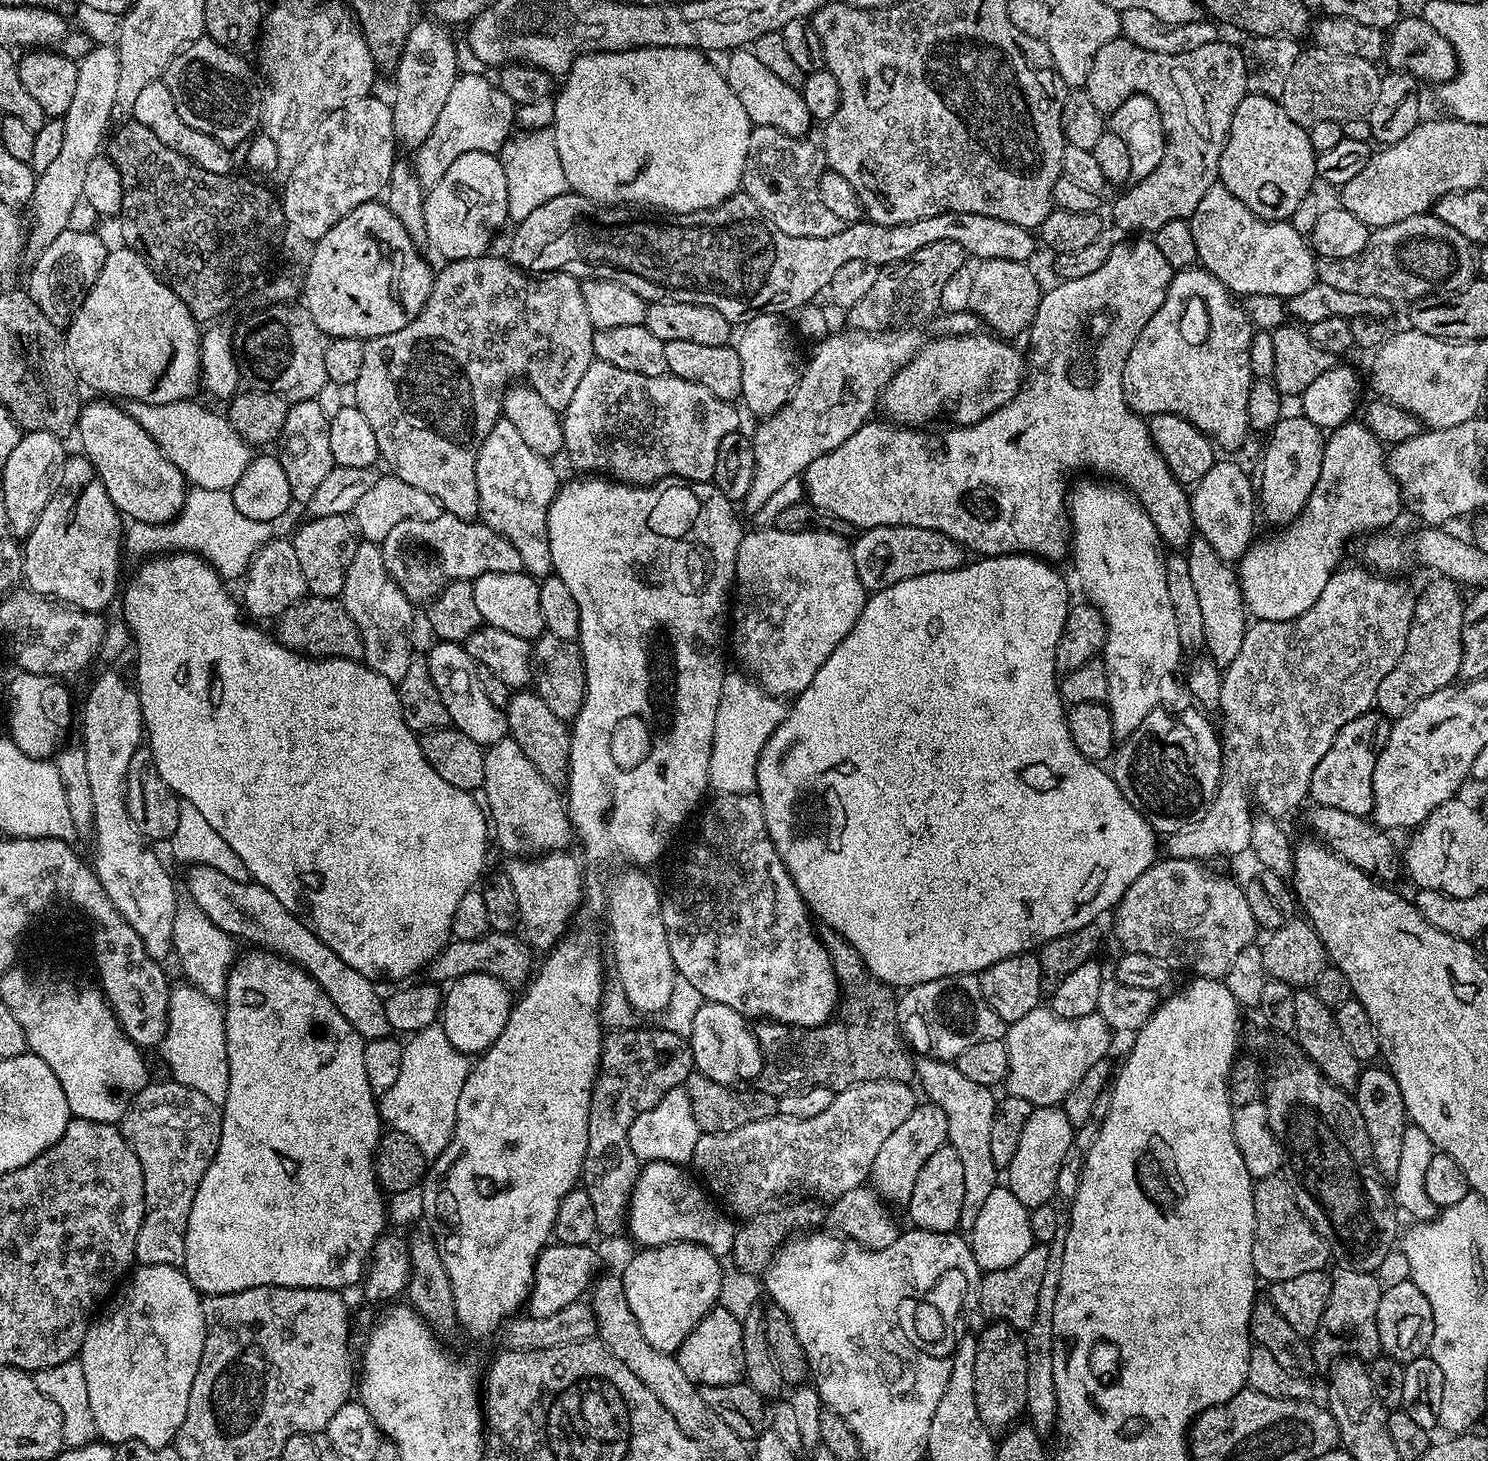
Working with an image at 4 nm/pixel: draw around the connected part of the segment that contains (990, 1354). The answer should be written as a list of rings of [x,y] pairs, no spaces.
[[[988,1322],[976,1336],[974,1402],[982,1422],[990,1430],[1007,1430],[1026,1412],[1026,1350],[1024,1337],[1010,1324]]]

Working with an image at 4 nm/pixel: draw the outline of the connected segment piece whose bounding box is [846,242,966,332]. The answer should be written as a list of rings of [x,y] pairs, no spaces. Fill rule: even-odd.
[[[934,242],[930,246],[922,246],[922,250],[910,254],[910,258],[883,265],[874,287],[858,301],[858,306],[847,309],[847,327],[857,332],[887,332],[899,330],[916,322],[912,320],[924,320],[932,315],[935,317],[940,312],[944,283],[950,279],[950,274],[954,274],[954,270],[965,267],[965,264],[966,253],[962,250],[962,246],[958,246],[958,242]]]

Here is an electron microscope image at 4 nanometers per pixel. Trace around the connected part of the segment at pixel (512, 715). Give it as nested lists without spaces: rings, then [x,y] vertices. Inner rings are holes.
[[[516,690],[509,695],[508,707],[508,736],[518,746],[522,746],[522,754],[538,766],[538,770],[555,788],[563,789],[568,782],[568,763],[570,762],[570,742],[572,733],[569,725],[542,698],[535,690]]]

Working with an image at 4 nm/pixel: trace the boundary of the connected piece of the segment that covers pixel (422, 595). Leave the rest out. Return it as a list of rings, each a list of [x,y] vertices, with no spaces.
[[[445,512],[440,513],[438,518],[434,519],[406,519],[405,522],[398,523],[390,530],[384,540],[379,541],[379,546],[382,550],[382,562],[385,563],[390,578],[394,578],[394,582],[406,594],[408,600],[414,604],[429,603],[453,580],[471,582],[477,576],[487,572],[524,571],[524,563],[518,550],[514,550],[514,546],[510,546],[506,537],[499,536],[497,532],[488,528],[483,522],[463,520]]]

